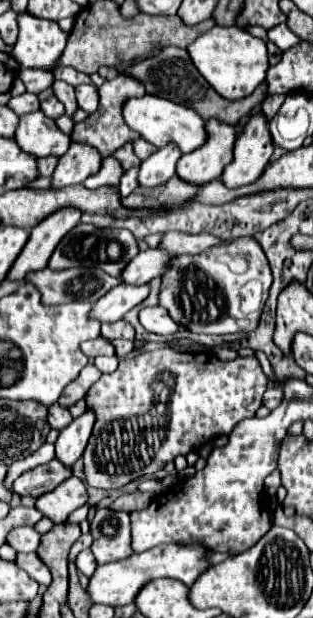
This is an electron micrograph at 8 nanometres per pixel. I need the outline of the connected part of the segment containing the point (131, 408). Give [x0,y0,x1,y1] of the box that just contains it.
[82,348,268,488]

